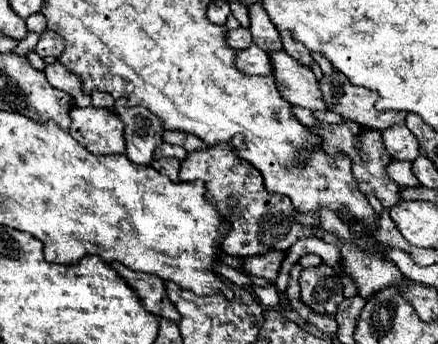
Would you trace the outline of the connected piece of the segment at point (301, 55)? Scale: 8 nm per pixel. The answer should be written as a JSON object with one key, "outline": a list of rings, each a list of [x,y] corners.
{"outline":[[[281,33],[281,41],[283,41],[283,49],[285,49],[295,61],[299,61],[301,65],[311,67],[311,65],[315,63],[313,57],[311,57],[311,51],[309,51],[307,47],[303,47],[303,43],[295,43],[295,41],[291,39],[291,35],[283,35],[283,33]]]}

